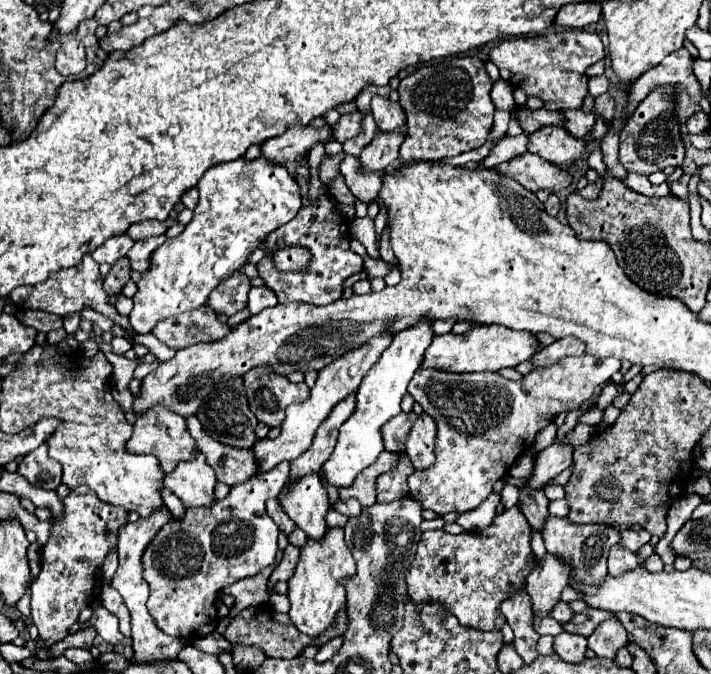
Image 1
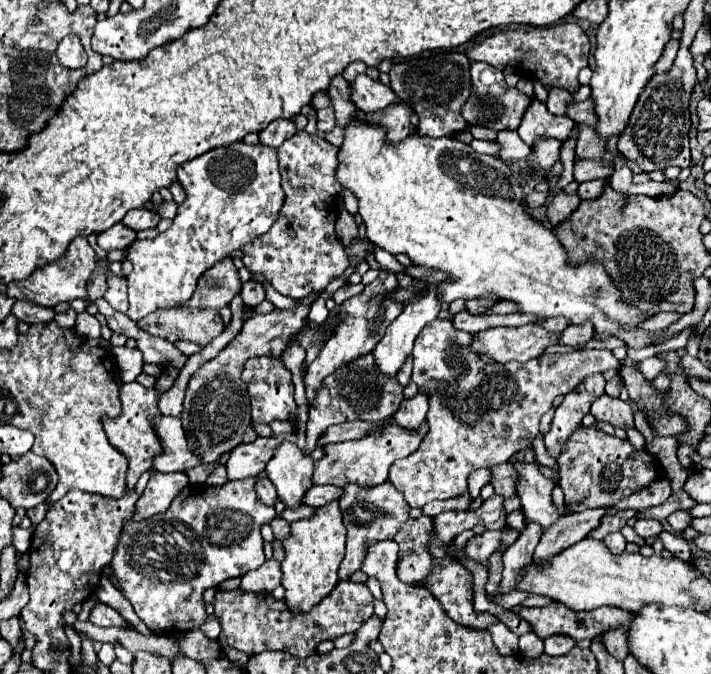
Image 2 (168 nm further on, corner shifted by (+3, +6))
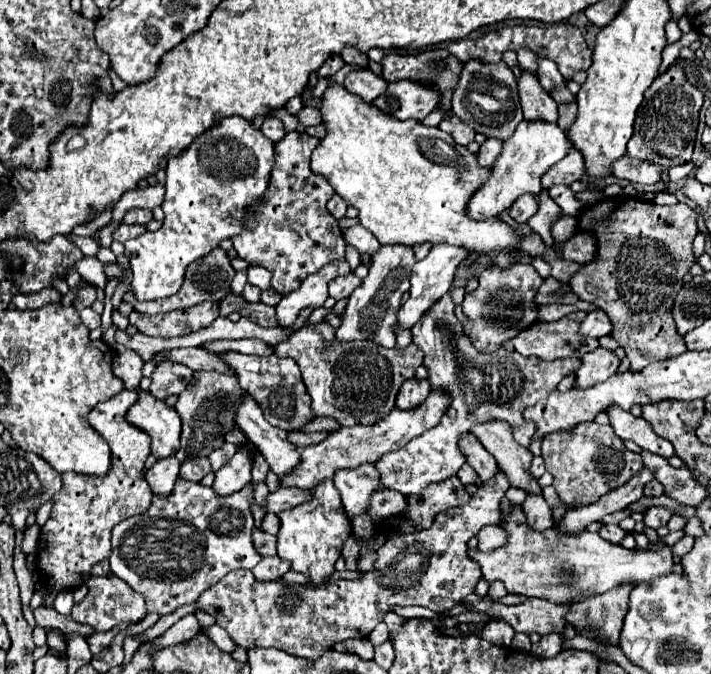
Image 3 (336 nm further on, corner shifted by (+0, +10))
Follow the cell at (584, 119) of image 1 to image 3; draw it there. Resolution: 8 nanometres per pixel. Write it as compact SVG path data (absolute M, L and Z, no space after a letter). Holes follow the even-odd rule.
M538 57L536 75L538 75L538 79L540 79L540 83L542 83L542 87L546 91L550 91L556 85L564 85L564 77L560 75L556 63L550 61L550 59L546 59L546 57Z

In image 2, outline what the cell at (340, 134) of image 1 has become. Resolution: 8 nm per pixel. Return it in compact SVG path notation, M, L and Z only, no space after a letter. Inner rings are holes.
M327 107L327 109L319 109L317 111L317 129L321 133L329 133L333 127L335 127L335 113L333 113L333 107Z

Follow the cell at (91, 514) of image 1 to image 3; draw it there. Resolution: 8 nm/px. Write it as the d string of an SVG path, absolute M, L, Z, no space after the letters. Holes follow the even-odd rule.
M122 391L122 393L114 395L112 399L98 403L88 415L88 423L92 425L92 429L96 429L110 447L110 453L112 453L110 471L104 477L90 477L90 475L82 475L82 473L62 473L62 489L52 499L50 519L42 527L40 543L38 543L38 563L36 565L38 565L38 571L42 573L42 583L44 583L44 587L54 585L54 593L50 593L46 597L44 605L52 607L52 601L54 601L58 591L76 589L82 583L86 583L90 577L90 569L98 561L110 557L110 531L112 531L112 527L118 525L120 521L132 517L132 515L144 513L150 507L152 489L144 481L144 461L150 455L150 437L146 433L140 433L140 429L130 425L124 417L126 409L136 401L136 397L138 397L138 391Z

